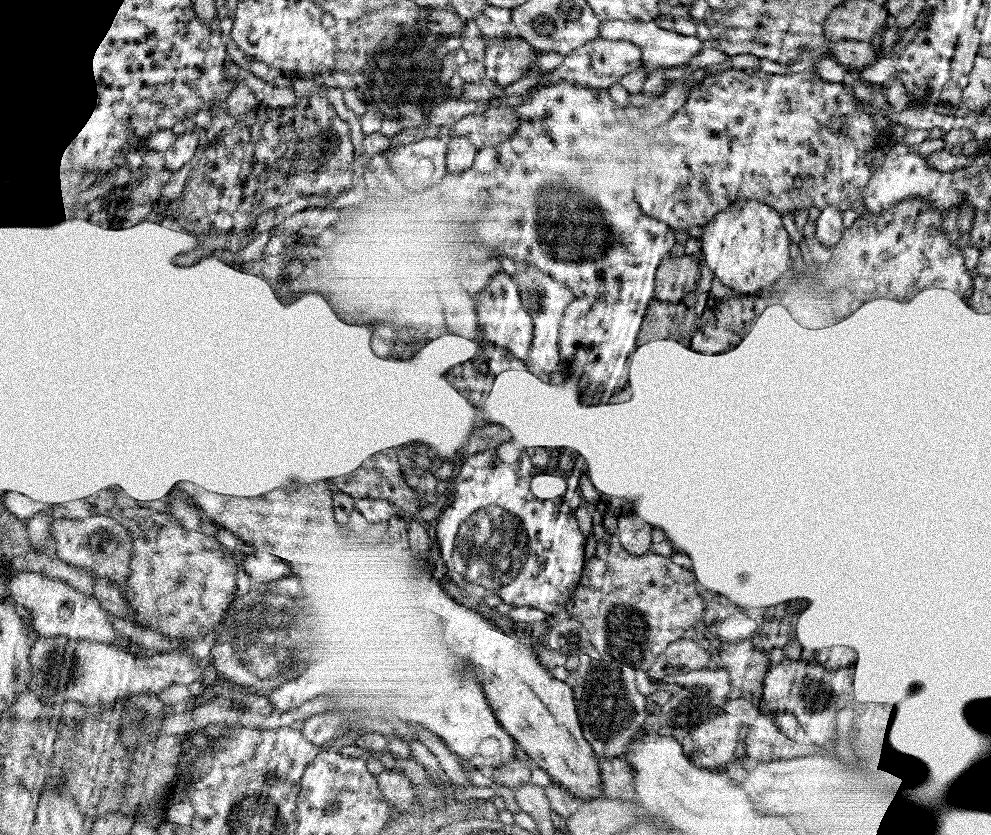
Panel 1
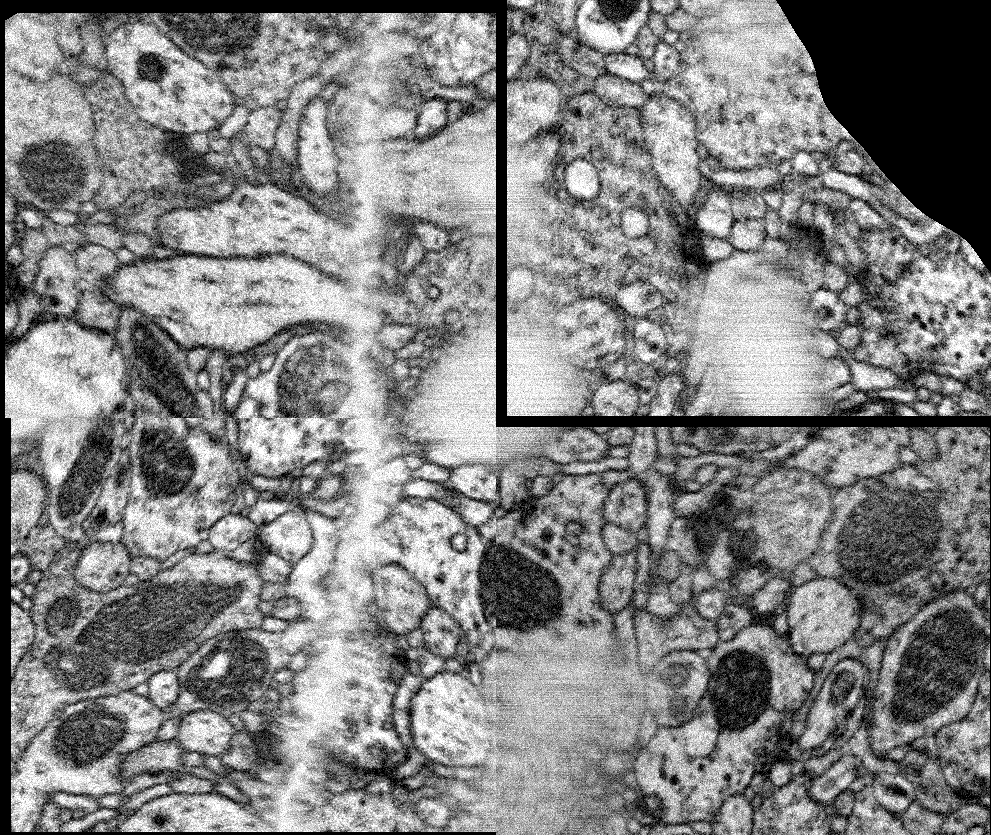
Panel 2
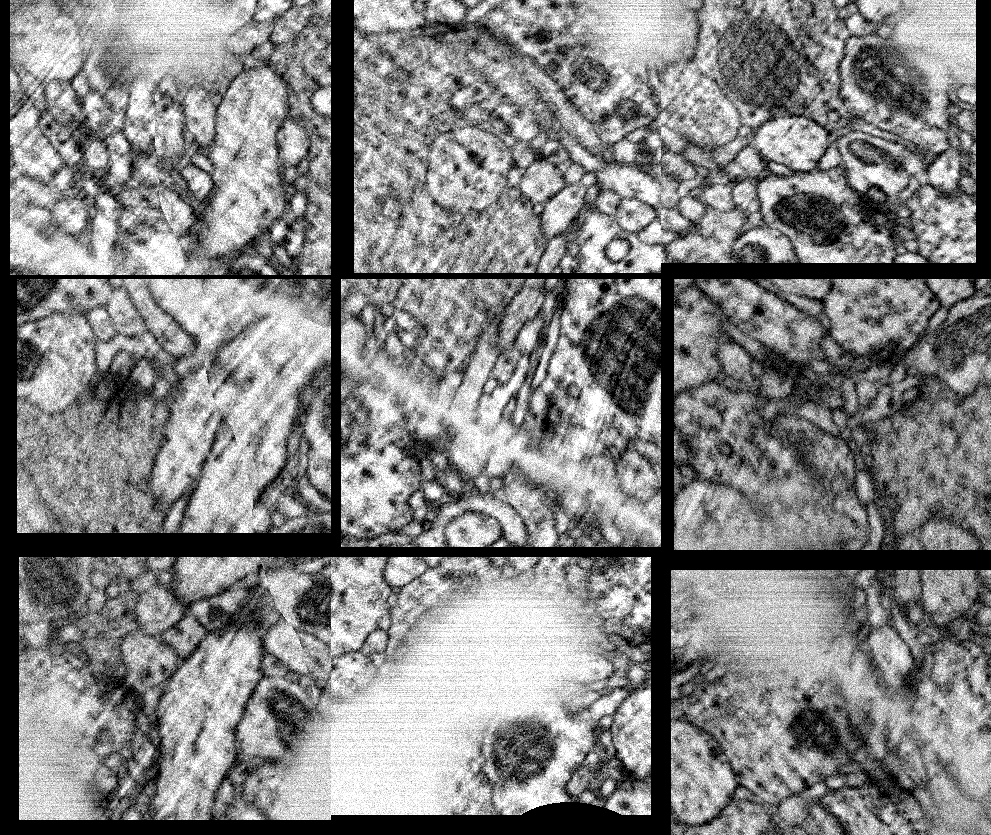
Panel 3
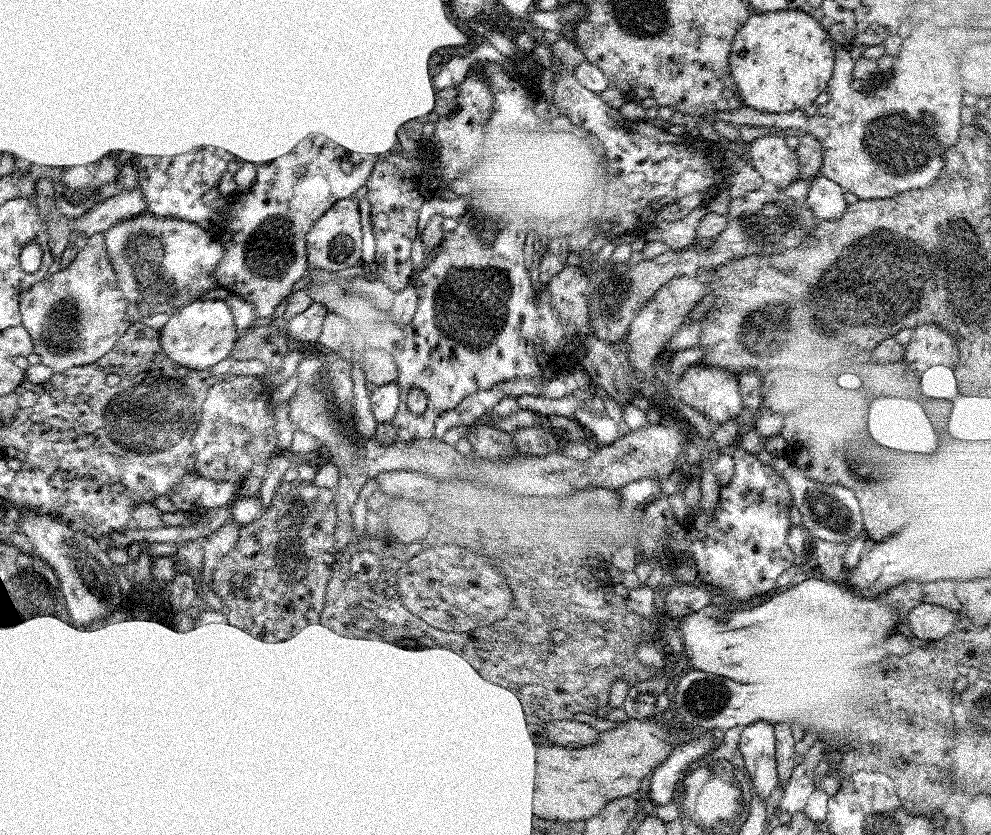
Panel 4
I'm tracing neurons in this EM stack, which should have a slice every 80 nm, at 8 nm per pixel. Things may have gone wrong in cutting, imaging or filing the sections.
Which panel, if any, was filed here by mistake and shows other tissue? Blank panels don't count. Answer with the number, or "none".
none

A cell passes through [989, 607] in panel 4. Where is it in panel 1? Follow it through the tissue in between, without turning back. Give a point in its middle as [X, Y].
[594, 820]

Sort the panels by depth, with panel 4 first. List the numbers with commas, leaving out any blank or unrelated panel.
4, 3, 2, 1

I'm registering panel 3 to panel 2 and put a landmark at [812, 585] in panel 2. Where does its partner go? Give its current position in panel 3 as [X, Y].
[762, 133]

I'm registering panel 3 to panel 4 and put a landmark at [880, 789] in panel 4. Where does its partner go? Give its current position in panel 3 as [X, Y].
[56, 390]

